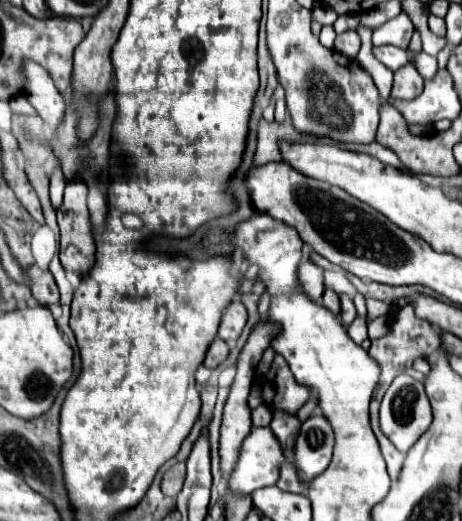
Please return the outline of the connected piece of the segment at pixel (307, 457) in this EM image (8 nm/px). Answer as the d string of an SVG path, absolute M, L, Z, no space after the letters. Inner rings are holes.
M313 414L303 422L301 434L295 444L295 468L299 480L309 484L315 476L319 476L331 462L333 452L333 432L327 420L321 414Z

